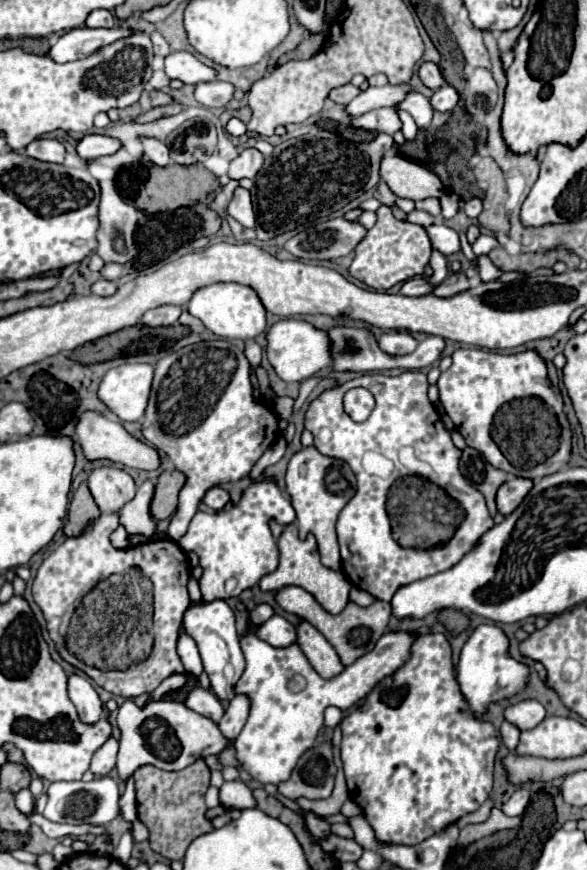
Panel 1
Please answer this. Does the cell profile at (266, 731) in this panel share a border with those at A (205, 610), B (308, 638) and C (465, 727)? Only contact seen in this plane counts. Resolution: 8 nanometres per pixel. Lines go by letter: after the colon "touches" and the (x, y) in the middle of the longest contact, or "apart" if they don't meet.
A: touches (244, 665)
B: touches (313, 666)
C: touches (388, 676)

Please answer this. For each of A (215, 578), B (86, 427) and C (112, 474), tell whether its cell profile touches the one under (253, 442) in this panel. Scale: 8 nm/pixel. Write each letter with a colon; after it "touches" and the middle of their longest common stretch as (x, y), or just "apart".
A: touches (187, 525)
B: touches (153, 447)
C: apart

